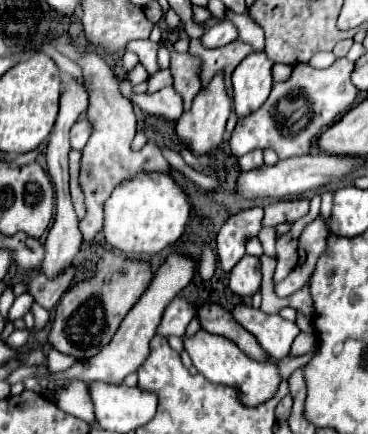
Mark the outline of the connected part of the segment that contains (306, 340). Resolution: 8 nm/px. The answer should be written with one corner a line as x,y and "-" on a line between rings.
300,333
298,337
294,340
294,345
292,345
292,355
304,355
304,353
308,353
312,347
314,347
314,343
316,343
316,337
314,337
314,333

